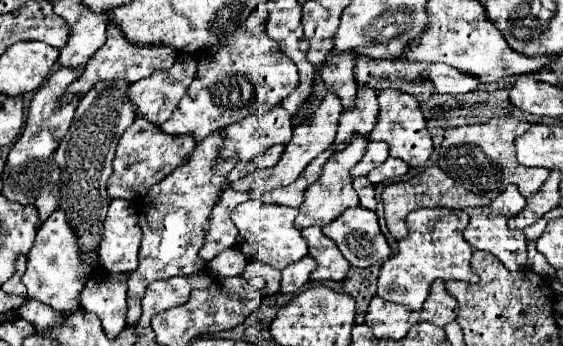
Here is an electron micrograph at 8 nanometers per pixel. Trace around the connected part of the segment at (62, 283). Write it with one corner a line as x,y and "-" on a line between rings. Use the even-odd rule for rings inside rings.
56,211
52,213
52,217
48,217
48,221
44,221
44,225
38,229
36,233
36,241
32,251
28,253
28,269
22,277
22,283
28,289
28,297
30,299
38,299
46,305
50,305
56,311
76,311
80,305
80,291
86,285
92,269
80,265
78,259
78,243
76,243
76,235
70,229
64,211

